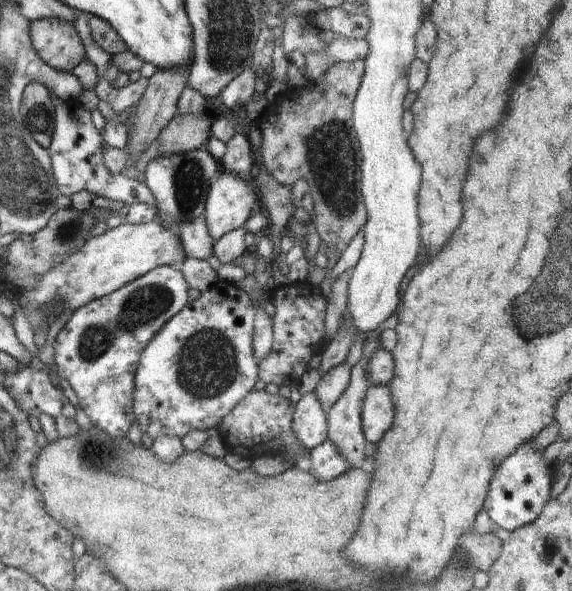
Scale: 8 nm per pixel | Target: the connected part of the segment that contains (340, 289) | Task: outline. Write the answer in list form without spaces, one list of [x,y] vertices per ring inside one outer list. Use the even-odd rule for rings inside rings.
[[[352,269],[344,271],[331,285],[331,297],[329,305],[326,304],[326,316],[324,319],[325,331],[327,337],[333,337],[338,330],[341,317],[347,310],[348,283]]]

